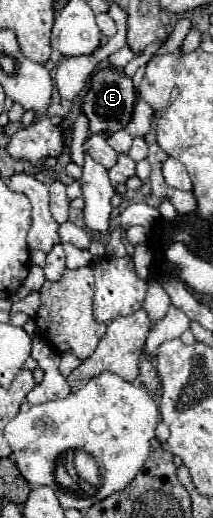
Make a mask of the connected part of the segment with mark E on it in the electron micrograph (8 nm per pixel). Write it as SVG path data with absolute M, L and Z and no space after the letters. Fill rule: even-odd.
M114 67L98 69L90 79L90 89L82 99L82 113L88 119L88 135L102 135L110 137L110 133L126 129L126 125L132 119L134 113L134 101L136 101L136 87L132 83L132 77L128 77L124 71L118 71Z

